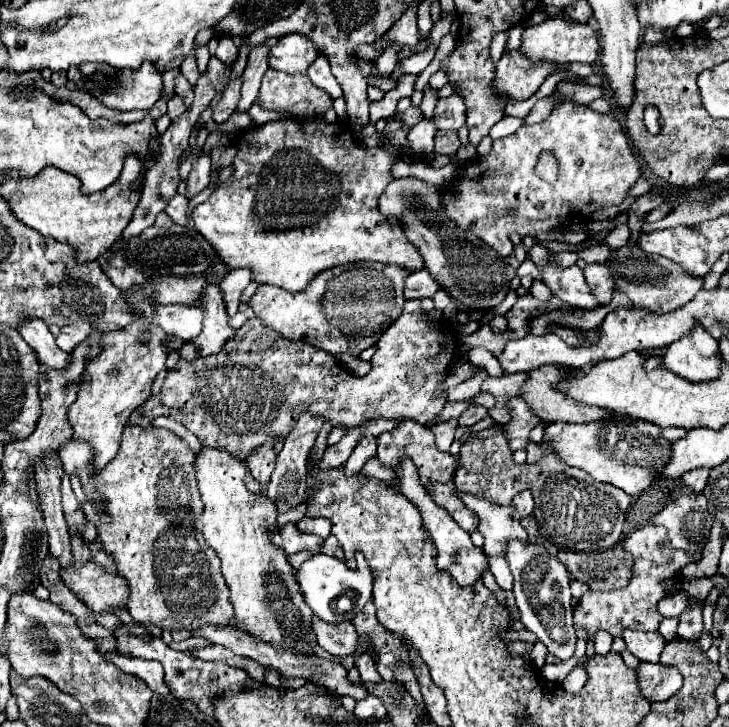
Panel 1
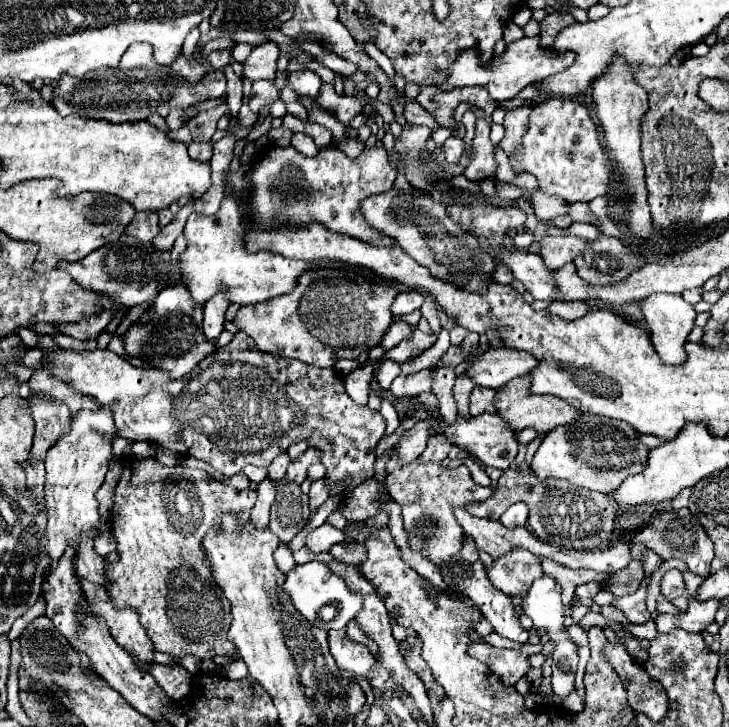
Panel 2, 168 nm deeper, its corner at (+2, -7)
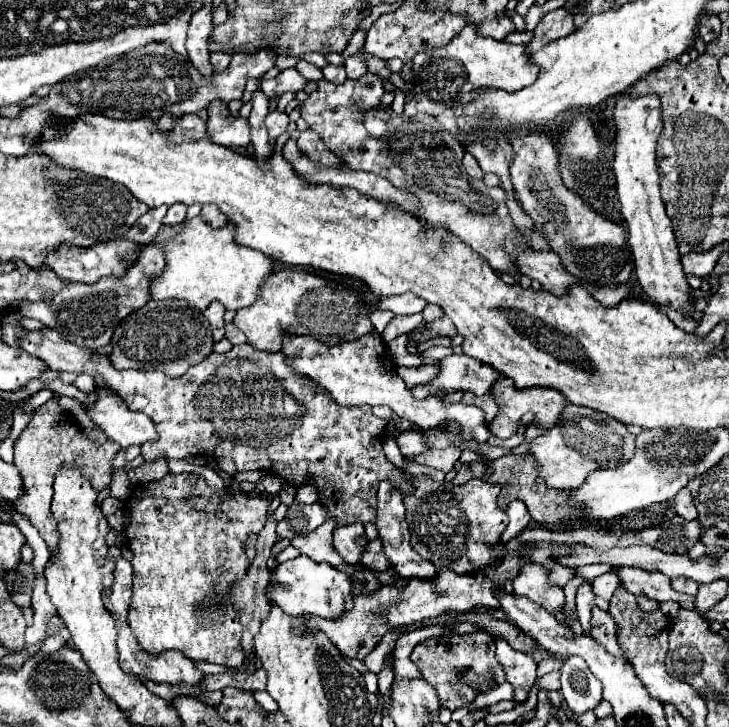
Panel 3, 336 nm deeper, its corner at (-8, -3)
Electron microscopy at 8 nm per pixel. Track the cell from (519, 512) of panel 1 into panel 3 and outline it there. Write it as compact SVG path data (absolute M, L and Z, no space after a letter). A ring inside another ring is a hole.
M512 501L508 505L508 509L506 509L506 515L508 515L510 521L508 521L508 525L506 525L506 529L504 529L502 537L500 537L502 543L508 543L512 537L522 533L530 523L530 513L528 513L528 509L526 509L526 505L522 501Z

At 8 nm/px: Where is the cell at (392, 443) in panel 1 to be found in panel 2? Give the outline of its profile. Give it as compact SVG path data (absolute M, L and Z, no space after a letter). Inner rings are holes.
M392 459L386 471L386 489L390 497L402 507L404 531L408 533L408 545L412 551L422 553L434 565L448 563L448 559L452 559L464 543L464 529L454 517L454 509L464 509L468 503L486 501L492 495L492 487L474 483L466 465L460 465L456 469L442 469L438 463L422 465L414 461L406 467L400 467L400 463Z

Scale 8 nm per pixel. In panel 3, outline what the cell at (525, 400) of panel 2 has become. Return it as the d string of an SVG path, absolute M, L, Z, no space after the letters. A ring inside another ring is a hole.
M500 377L500 379L496 381L496 385L490 389L490 393L494 395L494 399L496 399L498 407L500 407L500 413L498 413L496 419L490 423L490 429L492 429L494 435L500 437L500 439L512 437L512 435L518 431L518 427L520 427L522 415L528 413L528 411L536 415L536 421L538 421L542 427L552 429L552 427L556 425L556 421L558 421L558 415L560 415L562 409L566 407L566 399L564 399L564 395L562 395L560 391L556 391L556 389L546 389L546 387L544 387L544 389L542 389L542 387L518 389L518 387L514 387L514 381L512 381L510 377Z

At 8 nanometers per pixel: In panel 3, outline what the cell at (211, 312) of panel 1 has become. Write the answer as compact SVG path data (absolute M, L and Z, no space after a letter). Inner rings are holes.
M182 299L148 301L142 309L132 311L112 335L112 355L116 367L122 369L144 369L164 367L170 377L182 377L190 367L198 365L206 355L212 353L212 327L204 313Z

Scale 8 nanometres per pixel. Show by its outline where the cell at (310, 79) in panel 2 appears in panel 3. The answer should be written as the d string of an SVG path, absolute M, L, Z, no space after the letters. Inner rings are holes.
M292 67L292 69L284 69L276 79L268 79L268 81L262 81L260 89L264 91L264 95L272 97L272 95L282 95L282 93L296 93L296 91L302 91L306 85L306 79Z

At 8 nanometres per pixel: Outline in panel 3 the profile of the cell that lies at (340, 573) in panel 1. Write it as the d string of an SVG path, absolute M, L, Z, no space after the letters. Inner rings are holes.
M300 555L292 561L280 563L274 569L274 577L266 589L270 601L274 601L284 613L292 617L324 617L324 619L338 619L344 611L352 607L352 583L350 577L332 567L330 563L316 563L306 555Z

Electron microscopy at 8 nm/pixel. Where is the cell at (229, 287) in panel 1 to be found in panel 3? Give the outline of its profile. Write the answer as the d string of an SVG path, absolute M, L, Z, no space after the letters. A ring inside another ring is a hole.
M218 301L210 303L210 307L204 311L206 319L210 321L210 325L212 325L212 329L214 329L214 335L212 335L214 341L220 341L220 339L224 337L224 313L226 313L226 309L224 309L224 305L218 303Z

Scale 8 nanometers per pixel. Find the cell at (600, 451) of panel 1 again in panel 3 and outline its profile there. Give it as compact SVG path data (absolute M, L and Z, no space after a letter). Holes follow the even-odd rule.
M568 405L562 411L558 423L544 435L536 437L530 449L530 453L538 459L540 477L544 477L546 485L554 489L578 489L590 471L616 469L622 463L628 463L634 451L636 437L622 421L578 405Z

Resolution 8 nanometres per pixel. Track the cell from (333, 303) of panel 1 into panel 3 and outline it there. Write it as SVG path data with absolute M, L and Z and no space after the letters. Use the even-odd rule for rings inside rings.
M284 269L266 279L254 305L236 311L234 325L244 331L250 345L264 351L280 351L284 337L282 333L310 335L332 347L338 343L358 341L360 337L374 333L374 325L368 317L370 313L372 307L358 297L358 291L344 285L326 283L324 277L314 273Z

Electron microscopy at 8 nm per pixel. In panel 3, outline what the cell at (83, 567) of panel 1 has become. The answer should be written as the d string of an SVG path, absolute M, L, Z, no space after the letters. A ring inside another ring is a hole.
M116 617L114 621L118 629L118 659L120 659L122 671L156 681L156 683L194 685L202 679L202 673L182 653L170 651L170 653L150 655L140 647L128 623Z

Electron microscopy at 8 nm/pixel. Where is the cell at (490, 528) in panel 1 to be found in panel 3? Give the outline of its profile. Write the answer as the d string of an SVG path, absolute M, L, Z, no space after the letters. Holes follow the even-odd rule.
M524 561L518 575L512 581L514 593L524 595L530 601L542 605L546 611L554 613L564 605L564 591L550 583L550 569L540 563Z

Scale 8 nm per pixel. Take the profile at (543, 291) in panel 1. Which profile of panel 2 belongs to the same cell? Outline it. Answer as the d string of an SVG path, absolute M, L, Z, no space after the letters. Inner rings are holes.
M556 301L546 311L552 315L558 315L562 319L578 319L578 317L584 317L590 311L590 307L586 301L572 301L572 303L558 303Z

